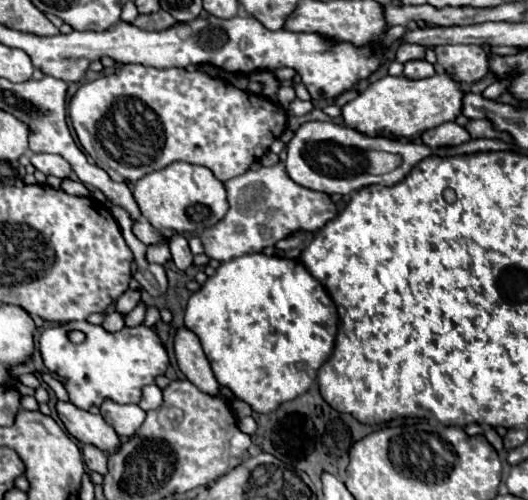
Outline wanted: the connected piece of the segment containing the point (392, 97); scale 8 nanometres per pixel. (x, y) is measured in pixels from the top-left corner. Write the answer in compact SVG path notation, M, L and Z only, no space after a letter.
M437 72L427 80L407 80L405 76L385 76L355 100L341 106L343 124L365 136L385 136L385 138L407 138L417 140L425 130L431 130L439 124L455 120L461 112L463 92L459 84L445 72Z

